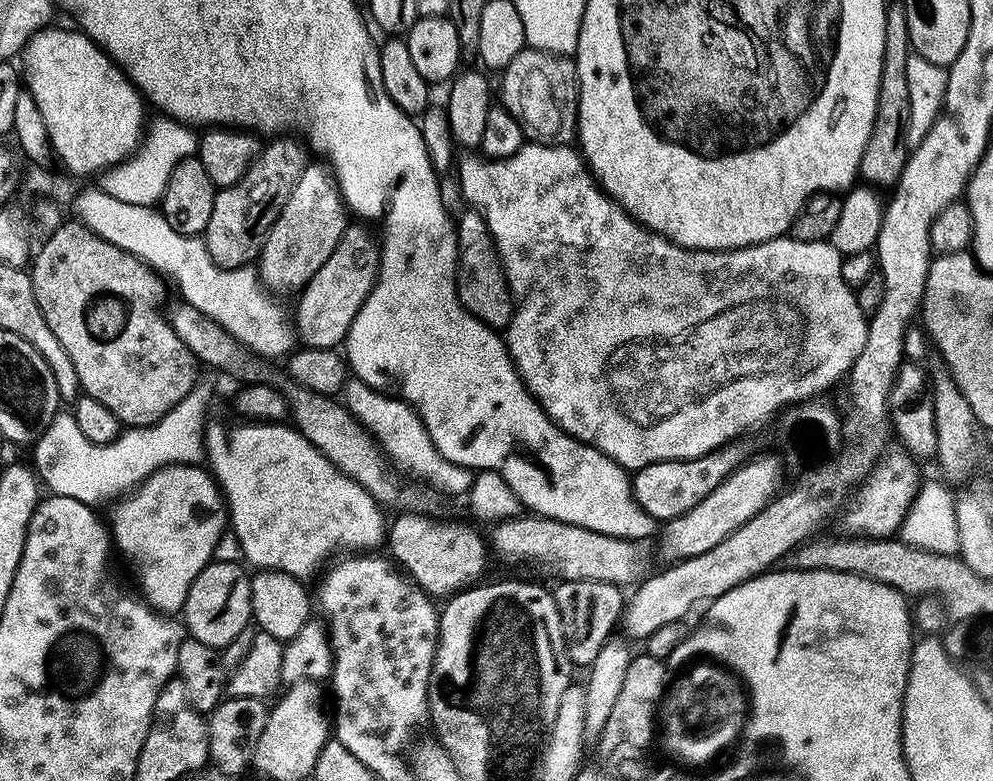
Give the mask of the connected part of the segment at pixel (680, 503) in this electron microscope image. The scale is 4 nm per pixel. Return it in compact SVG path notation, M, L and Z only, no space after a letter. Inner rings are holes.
M736 446L717 448L716 451L693 460L667 460L654 462L645 468L635 469L631 477L632 493L645 517L667 522L686 514L702 498L706 498L731 473L741 467L740 452Z

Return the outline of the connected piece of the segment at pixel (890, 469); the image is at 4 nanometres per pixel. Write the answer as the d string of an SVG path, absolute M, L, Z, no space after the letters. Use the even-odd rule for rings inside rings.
M889 451L882 455L869 476L855 489L856 497L847 501L842 512L845 533L856 538L882 540L895 537L901 531L903 520L911 510L921 487L922 476L919 468L921 465L907 451L899 451Z

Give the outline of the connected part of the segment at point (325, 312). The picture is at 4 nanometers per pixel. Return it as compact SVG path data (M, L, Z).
M360 222L349 223L345 228L338 246L334 246L334 254L326 258L322 270L310 278L310 282L304 285L299 293L300 301L296 304L296 332L300 335L300 344L305 348L336 348L343 345L348 338L348 331L358 314L358 310L366 302L366 298L372 293L372 287L376 285L376 277L380 270L380 245L373 229Z

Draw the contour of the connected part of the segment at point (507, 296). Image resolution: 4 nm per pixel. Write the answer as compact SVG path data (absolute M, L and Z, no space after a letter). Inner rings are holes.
M467 210L458 216L456 242L458 245L458 271L456 273L456 295L467 312L483 320L489 328L507 329L512 321L514 297L508 290L506 273L498 259L488 224L476 210Z

